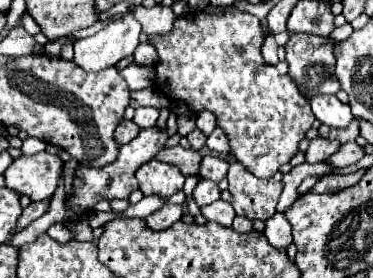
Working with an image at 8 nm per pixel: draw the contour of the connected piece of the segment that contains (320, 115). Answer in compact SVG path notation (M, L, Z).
M315 95L311 99L311 109L313 115L329 127L335 129L345 129L355 117L351 113L351 107L341 103L335 95Z

